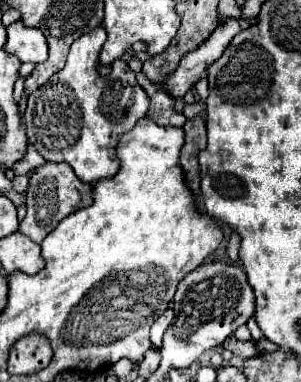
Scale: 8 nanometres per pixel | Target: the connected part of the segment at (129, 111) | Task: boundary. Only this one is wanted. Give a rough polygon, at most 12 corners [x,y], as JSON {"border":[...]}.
{"border":[[103,27],[31,93],[25,127],[83,183],[115,177],[115,147],[149,109],[121,59],[97,73]]}

